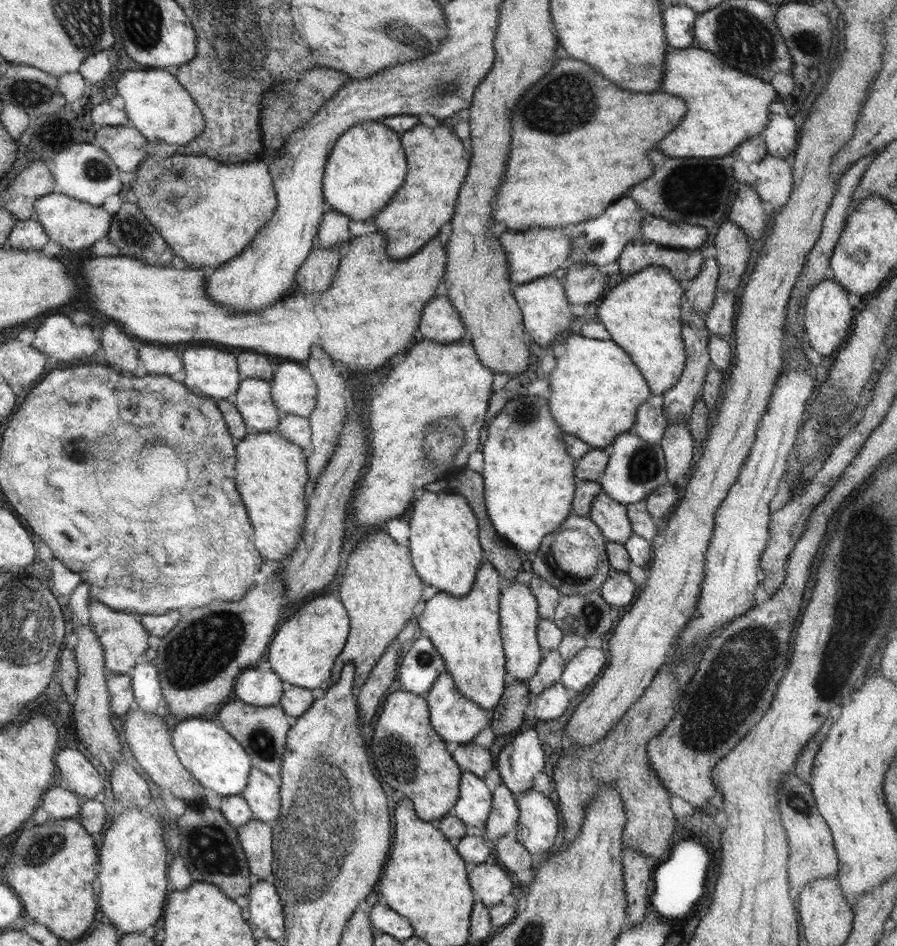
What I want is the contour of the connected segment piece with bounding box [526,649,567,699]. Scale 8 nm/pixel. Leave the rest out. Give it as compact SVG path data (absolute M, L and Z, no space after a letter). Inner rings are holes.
M541 649L542 660L538 670L534 676L531 676L526 685L529 688L531 699L534 695L540 694L543 690L546 690L551 684L560 680L563 673L566 660L562 658L562 655L556 650Z

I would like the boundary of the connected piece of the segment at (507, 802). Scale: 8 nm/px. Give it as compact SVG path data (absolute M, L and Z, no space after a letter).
M504 784L492 790L492 810L485 822L486 838L509 835L516 829L519 808L515 794Z

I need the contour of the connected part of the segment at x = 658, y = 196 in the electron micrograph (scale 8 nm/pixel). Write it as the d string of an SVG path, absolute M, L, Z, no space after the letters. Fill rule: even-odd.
M660 150L650 152L654 162L652 178L636 184L630 196L650 215L665 220L702 226L716 234L722 220L730 210L732 197L740 189L740 182L733 175L733 168L724 158L670 158Z

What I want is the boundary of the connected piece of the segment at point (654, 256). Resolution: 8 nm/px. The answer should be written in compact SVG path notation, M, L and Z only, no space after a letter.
M638 238L628 243L618 257L620 274L624 277L640 272L643 268L667 268L676 279L692 280L704 264L700 250L687 251L660 246Z

